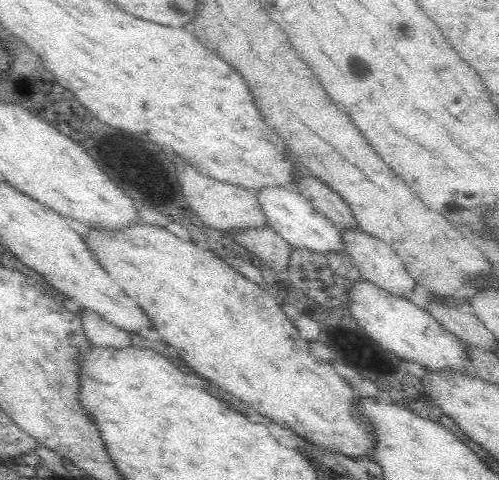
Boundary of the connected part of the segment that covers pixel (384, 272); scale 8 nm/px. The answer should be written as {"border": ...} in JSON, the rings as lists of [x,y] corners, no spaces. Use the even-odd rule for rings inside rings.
{"border":[[[342,230],[346,252],[352,257],[355,268],[364,281],[395,298],[406,299],[416,290],[417,282],[405,267],[403,260],[386,243],[364,231]]]}

